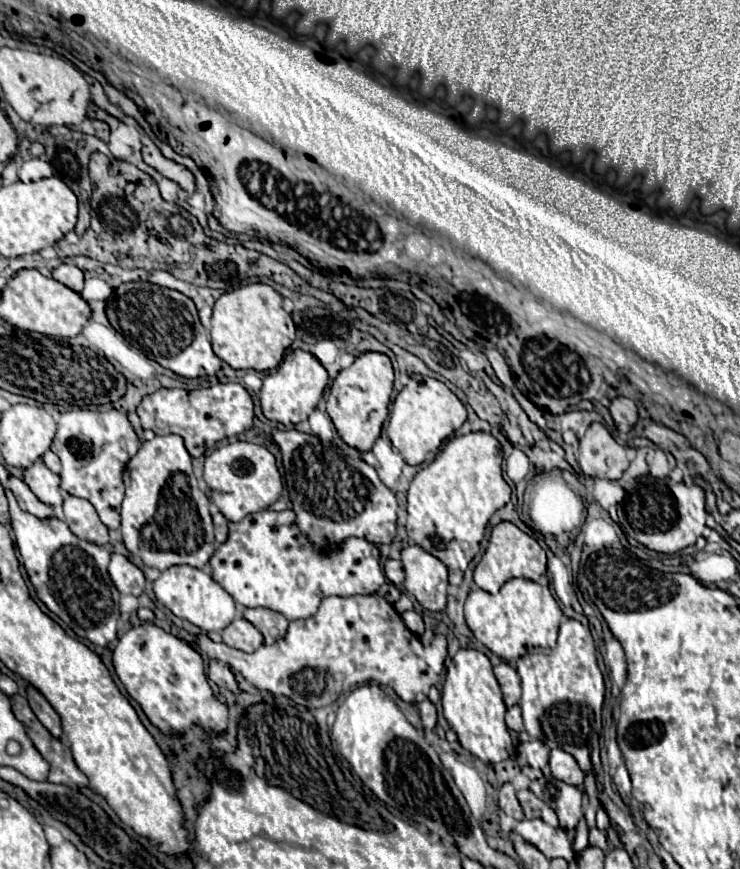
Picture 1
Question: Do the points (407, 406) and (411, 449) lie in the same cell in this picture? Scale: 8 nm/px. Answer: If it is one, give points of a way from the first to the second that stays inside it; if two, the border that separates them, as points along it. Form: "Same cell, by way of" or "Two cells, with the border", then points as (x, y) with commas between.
Same cell, by way of (406, 428)

